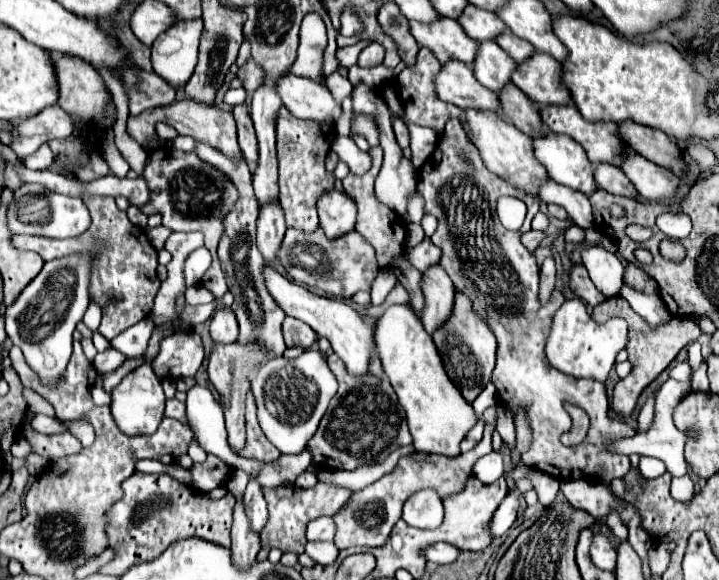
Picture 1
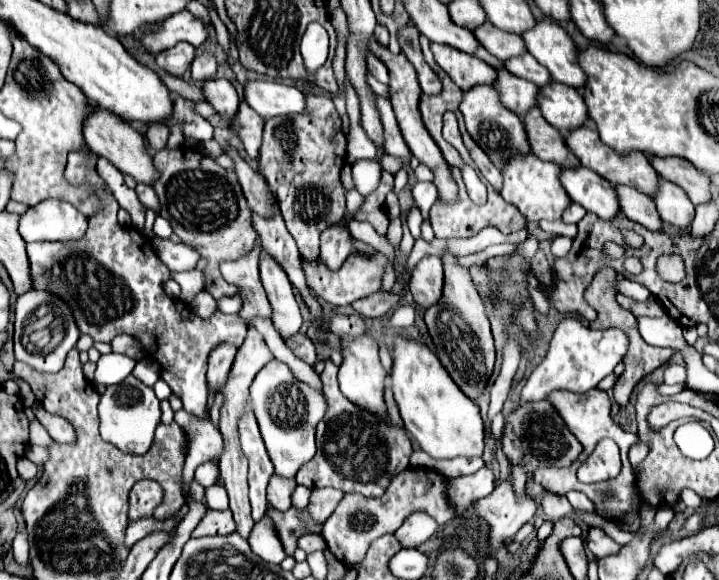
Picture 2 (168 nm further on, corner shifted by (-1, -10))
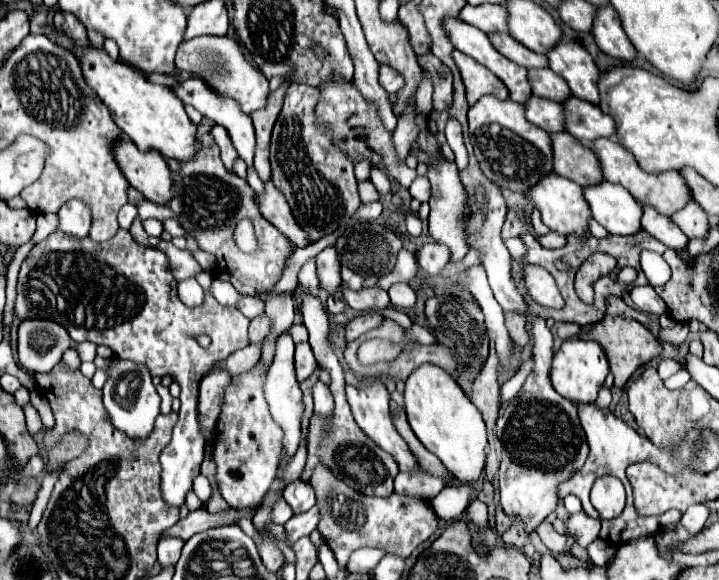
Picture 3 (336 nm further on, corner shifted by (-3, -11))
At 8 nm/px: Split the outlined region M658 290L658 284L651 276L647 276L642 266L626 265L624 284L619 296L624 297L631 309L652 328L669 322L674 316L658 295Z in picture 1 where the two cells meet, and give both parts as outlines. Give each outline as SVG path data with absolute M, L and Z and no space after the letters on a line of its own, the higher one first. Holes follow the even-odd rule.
M626 265L624 284L631 286L632 289L639 290L640 293L652 294L658 293L659 290L655 280L652 280L651 276L647 276L640 265Z
M623 284L619 292L620 297L628 301L631 309L641 316L652 328L659 327L672 319L674 314L669 312L667 305L658 293L646 294L639 290L632 289L631 286Z

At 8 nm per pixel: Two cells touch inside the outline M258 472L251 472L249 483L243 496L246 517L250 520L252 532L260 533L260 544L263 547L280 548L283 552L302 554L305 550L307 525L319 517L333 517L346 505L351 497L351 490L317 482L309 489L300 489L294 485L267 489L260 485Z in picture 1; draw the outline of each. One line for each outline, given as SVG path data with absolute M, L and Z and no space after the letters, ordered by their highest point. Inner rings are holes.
M258 472L250 473L251 479L247 483L243 501L252 532L260 533L268 519L268 505L263 494L263 487L256 477L258 477Z
M317 482L309 489L300 489L294 485L278 487L278 489L263 488L263 494L268 505L268 519L260 532L260 544L263 547L280 548L283 552L302 554L305 550L307 525L319 517L333 517L339 509L346 505L351 497L351 490Z

